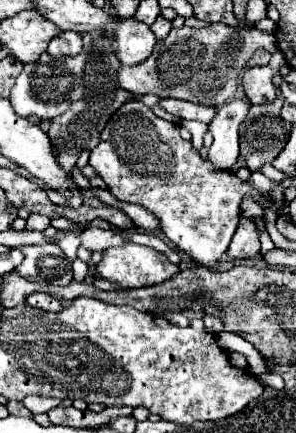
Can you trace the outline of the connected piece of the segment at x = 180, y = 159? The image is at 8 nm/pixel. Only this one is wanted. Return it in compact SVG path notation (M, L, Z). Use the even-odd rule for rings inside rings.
M129 100L125 102L107 122L107 126L101 132L99 144L91 150L89 164L95 168L95 172L103 178L109 192L121 200L121 202L133 202L145 206L149 212L153 212L163 228L163 234L177 244L183 252L187 252L197 264L213 268L217 266L219 258L227 252L229 242L237 230L239 222L239 204L245 194L249 194L253 200L259 202L261 192L247 186L247 182L239 180L233 172L213 170L209 162L205 162L199 152L193 150L191 142L183 140L179 136L179 126L167 120L157 118L151 112L149 120L149 106Z

